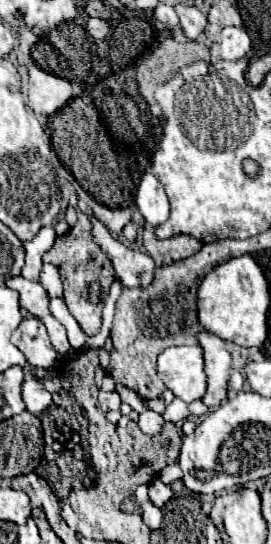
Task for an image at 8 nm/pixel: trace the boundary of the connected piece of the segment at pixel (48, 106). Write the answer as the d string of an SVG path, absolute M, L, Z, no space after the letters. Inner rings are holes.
M38 65L28 67L28 105L38 115L52 115L72 99L72 85Z

